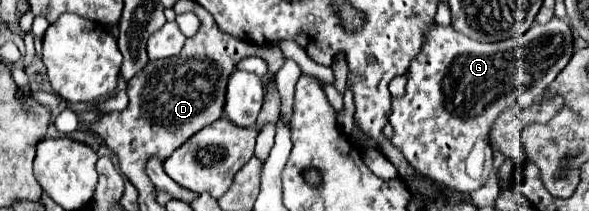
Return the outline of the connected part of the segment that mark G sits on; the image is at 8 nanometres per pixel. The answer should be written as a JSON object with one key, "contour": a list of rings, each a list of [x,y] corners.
{"contour":[[[553,16],[547,24],[533,24],[525,34],[521,36],[513,36],[513,38],[507,38],[507,40],[501,40],[501,42],[493,42],[493,44],[487,44],[487,42],[475,42],[475,40],[469,40],[465,38],[463,34],[455,32],[451,26],[441,26],[437,22],[429,24],[425,34],[423,34],[423,46],[419,50],[419,54],[411,60],[409,64],[409,80],[407,80],[407,86],[405,86],[405,94],[399,96],[399,98],[393,98],[391,100],[391,114],[389,114],[389,124],[393,126],[393,146],[397,146],[397,150],[401,150],[401,154],[405,156],[405,160],[411,162],[411,166],[415,170],[419,170],[421,174],[433,178],[435,182],[439,182],[441,186],[447,186],[451,190],[457,190],[457,192],[463,192],[463,194],[471,194],[473,190],[481,188],[487,178],[493,174],[493,154],[491,154],[491,146],[489,146],[489,126],[493,124],[493,118],[497,118],[497,114],[501,110],[505,110],[505,106],[531,106],[533,102],[537,102],[541,98],[541,94],[545,92],[545,88],[555,80],[555,76],[567,66],[569,58],[573,56],[573,30],[569,26],[569,22],[565,18],[557,18]]]}

